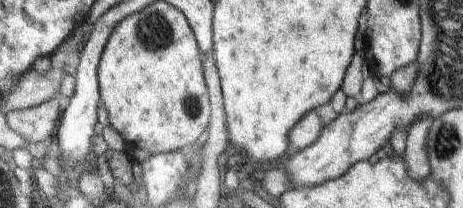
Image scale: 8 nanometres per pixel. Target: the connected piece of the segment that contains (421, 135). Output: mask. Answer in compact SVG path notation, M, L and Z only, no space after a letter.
M431 117L416 119L406 132L402 159L414 181L422 181L431 175L425 141L432 120Z

